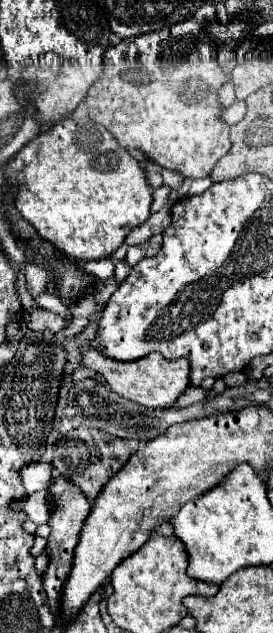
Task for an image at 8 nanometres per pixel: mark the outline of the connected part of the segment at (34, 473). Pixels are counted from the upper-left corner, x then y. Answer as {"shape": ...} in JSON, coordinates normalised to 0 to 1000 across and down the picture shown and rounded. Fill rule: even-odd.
{"shape":[[[139,728],[139,731],[117,731],[117,735],[88,735],[88,741],[73,741],[73,757],[81,757],[95,779],[168,773],[190,754],[198,754],[198,744],[190,744],[183,731]]]}

